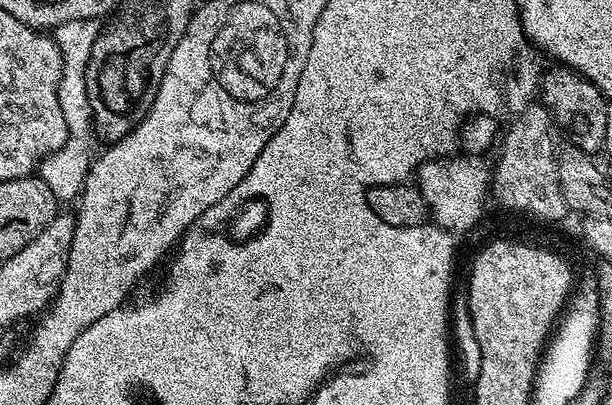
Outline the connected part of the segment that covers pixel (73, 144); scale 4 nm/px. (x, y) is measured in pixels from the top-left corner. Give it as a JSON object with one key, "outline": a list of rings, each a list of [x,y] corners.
{"outline":[[[69,21],[57,26],[52,33],[62,52],[62,78],[58,84],[58,94],[64,119],[70,128],[70,138],[66,140],[63,149],[57,149],[50,156],[41,158],[40,175],[44,183],[52,187],[52,195],[56,195],[60,203],[70,201],[74,196],[75,200],[83,192],[86,177],[90,174],[92,164],[90,152],[94,149],[92,141],[95,134],[92,132],[90,104],[86,94],[86,60],[89,59],[90,48],[94,46],[94,39],[100,32],[99,26],[96,26],[94,21]]]}

